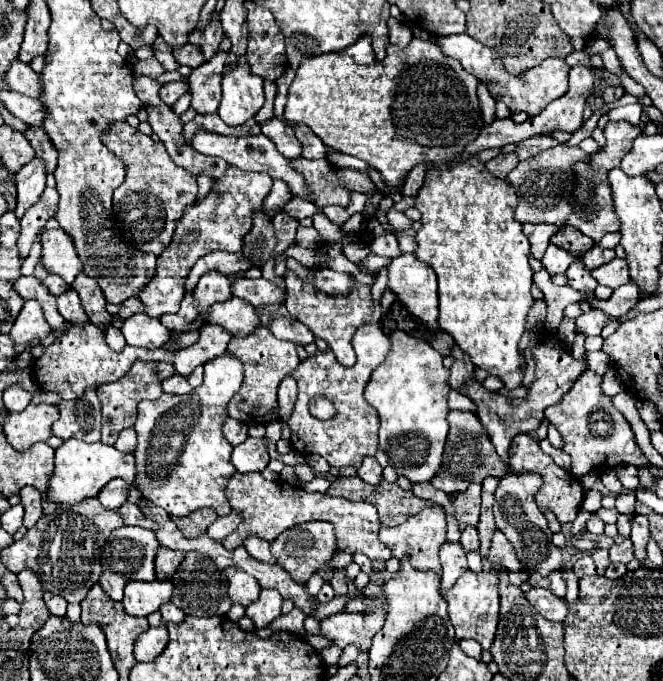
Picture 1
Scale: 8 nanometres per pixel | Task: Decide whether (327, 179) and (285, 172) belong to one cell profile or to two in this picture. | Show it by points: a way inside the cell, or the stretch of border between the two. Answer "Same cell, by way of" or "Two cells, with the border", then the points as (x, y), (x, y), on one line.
Two cells, with the border (289, 160), (289, 166), (291, 166), (293, 170), (299, 172), (299, 174), (303, 175), (305, 186), (311, 191), (312, 194), (311, 200)

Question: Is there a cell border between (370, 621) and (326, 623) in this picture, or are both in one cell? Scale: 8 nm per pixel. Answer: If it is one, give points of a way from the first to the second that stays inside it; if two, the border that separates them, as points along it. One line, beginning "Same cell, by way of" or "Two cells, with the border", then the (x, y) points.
Same cell, by way of (356, 639)

